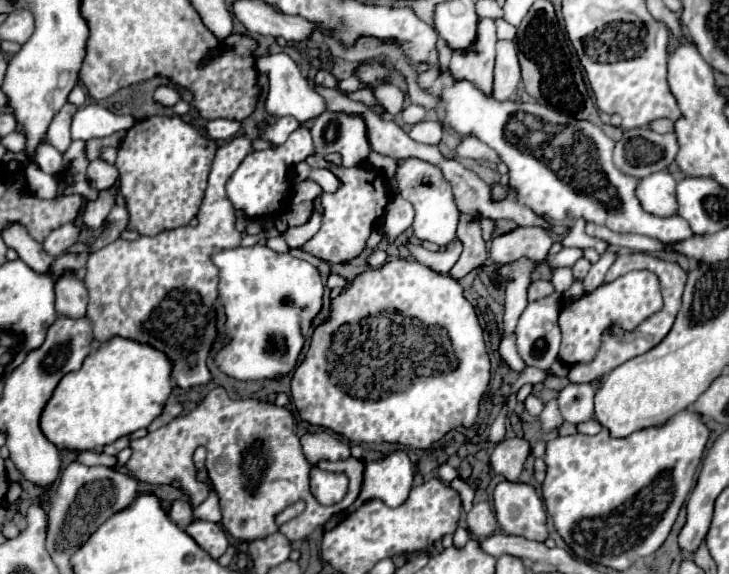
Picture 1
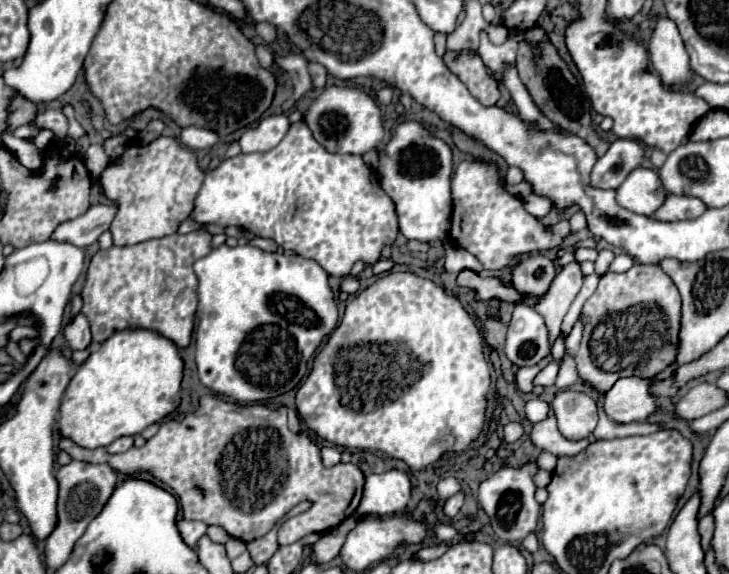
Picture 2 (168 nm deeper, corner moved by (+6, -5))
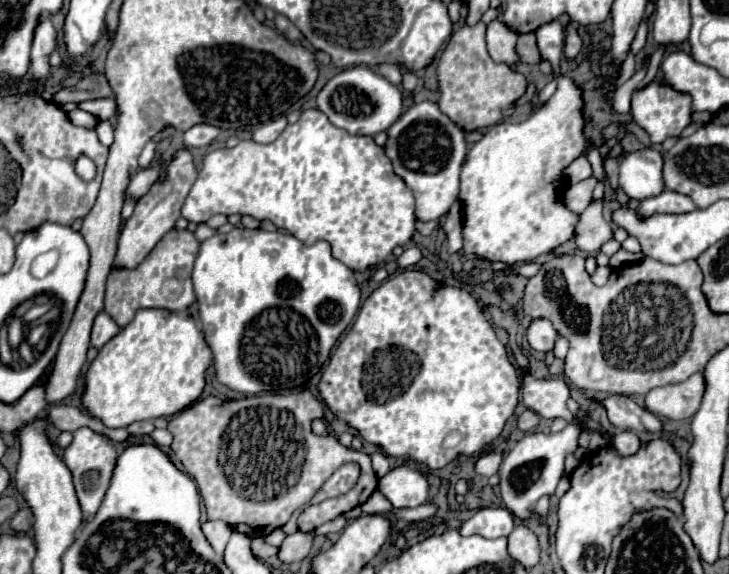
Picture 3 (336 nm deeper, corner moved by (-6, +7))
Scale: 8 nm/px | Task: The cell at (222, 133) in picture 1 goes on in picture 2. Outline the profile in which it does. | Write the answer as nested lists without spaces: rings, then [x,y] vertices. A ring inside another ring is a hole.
[[[188,126],[180,134],[180,142],[190,150],[208,150],[216,144],[216,140],[218,140],[216,132],[208,132],[208,130],[196,128],[196,126]]]

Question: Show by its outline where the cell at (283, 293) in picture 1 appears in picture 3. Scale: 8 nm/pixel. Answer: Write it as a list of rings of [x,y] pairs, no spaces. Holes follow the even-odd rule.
[[[234,228],[228,234],[214,234],[204,240],[194,262],[192,280],[202,332],[214,354],[216,378],[230,390],[246,394],[282,392],[306,384],[324,366],[338,336],[360,308],[360,288],[354,274],[332,258],[328,242],[306,246],[292,234],[266,232],[262,228]]]

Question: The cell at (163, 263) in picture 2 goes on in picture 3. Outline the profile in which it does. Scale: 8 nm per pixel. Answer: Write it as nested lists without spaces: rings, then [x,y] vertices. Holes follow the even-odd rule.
[[[172,228],[152,252],[136,268],[112,268],[106,280],[104,312],[124,328],[140,308],[166,308],[172,312],[184,312],[196,302],[192,288],[192,266],[200,242],[190,230]]]

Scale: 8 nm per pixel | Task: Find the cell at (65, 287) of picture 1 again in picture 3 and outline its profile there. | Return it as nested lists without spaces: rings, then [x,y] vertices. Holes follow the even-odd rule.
[[[100,312],[92,326],[92,346],[102,348],[112,336],[118,334],[118,330],[120,330],[118,324],[106,312]]]

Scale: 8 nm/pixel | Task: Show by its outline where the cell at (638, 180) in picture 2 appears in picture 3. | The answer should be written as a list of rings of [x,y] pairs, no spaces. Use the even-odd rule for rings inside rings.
[[[644,148],[626,154],[620,162],[620,188],[638,202],[664,192],[660,152]]]

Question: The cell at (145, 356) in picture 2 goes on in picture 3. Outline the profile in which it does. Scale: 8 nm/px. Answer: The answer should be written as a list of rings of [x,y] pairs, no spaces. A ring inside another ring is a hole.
[[[160,308],[138,310],[134,320],[108,340],[90,364],[82,406],[108,428],[126,428],[136,420],[172,416],[202,394],[210,362],[212,352],[190,314]]]

